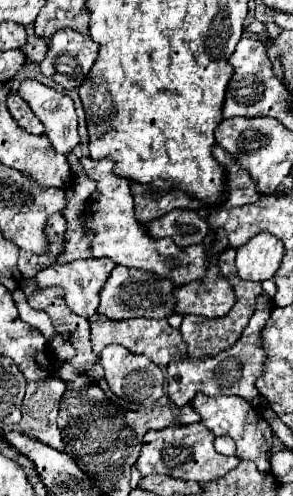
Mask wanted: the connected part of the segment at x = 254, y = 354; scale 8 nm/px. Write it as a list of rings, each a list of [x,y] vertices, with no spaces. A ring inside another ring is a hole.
[[[266,293],[256,299],[256,309],[246,331],[242,333],[240,341],[234,347],[230,347],[226,353],[222,351],[216,357],[200,357],[200,359],[190,357],[168,365],[168,397],[174,407],[184,407],[190,399],[194,399],[198,391],[210,397],[238,395],[248,401],[258,397],[258,389],[254,387],[254,383],[262,373],[262,359],[266,359],[266,355],[262,355],[262,347],[258,347],[258,339],[262,335],[262,327],[266,325],[266,319],[271,315],[272,309],[267,309],[270,304],[272,308],[272,300]]]

